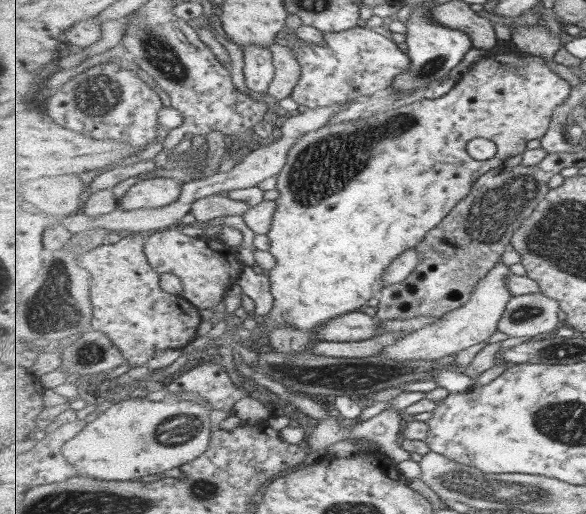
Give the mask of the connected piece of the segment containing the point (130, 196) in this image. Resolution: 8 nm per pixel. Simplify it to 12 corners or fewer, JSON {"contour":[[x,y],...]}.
{"contour":[[154,177],[137,181],[119,208],[161,208],[181,196],[183,185]]}

